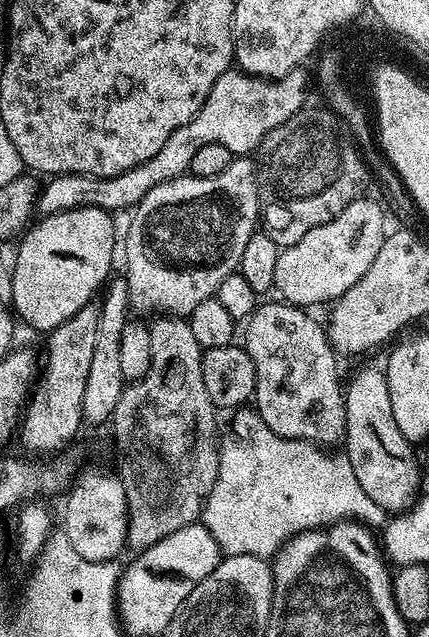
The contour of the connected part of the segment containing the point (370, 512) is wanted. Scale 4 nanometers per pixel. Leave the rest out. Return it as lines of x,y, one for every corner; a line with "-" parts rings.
240,409
233,415
236,416
232,419
232,432
225,439
223,436
218,475
204,498
202,512
204,527
210,529
210,537
214,537
225,556
272,557
287,539
293,539
303,531
314,531
341,521
363,521
368,525
381,522
380,507
374,505
374,501
366,497
362,485
358,485
358,477
354,477
354,469
347,455
328,455
332,453
317,444
282,437
266,426
255,409

